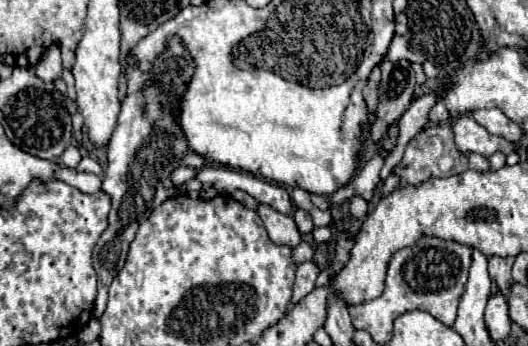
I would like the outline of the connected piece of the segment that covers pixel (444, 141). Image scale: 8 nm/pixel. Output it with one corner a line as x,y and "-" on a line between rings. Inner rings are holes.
441,122
435,126
423,128
417,136
413,136
409,140
405,154
393,172
397,172
401,176
401,186
405,186
405,184
417,186
419,182
425,182
431,176
441,178
441,176
451,176
451,174
463,174
465,170
487,170
487,168
489,168
489,160
483,158
481,154
459,152
451,138
451,122

